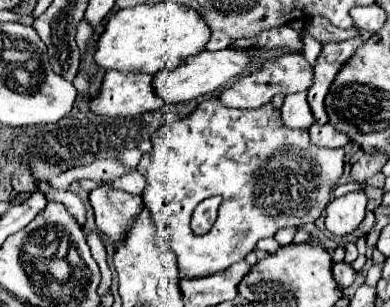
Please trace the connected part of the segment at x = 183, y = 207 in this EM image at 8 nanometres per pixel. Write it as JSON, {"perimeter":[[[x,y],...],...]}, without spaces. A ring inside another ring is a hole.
{"perimeter":[[[207,99],[201,101],[193,113],[167,121],[151,135],[151,143],[153,149],[143,153],[137,165],[137,171],[147,179],[141,197],[157,227],[157,235],[163,235],[177,255],[179,273],[185,279],[211,275],[243,261],[259,239],[273,237],[283,227],[293,227],[293,217],[301,219],[311,211],[323,213],[345,165],[343,149],[317,147],[309,139],[309,129],[285,127],[281,111],[277,111],[273,103],[259,109],[227,109],[219,99]],[[213,195],[223,197],[219,219],[207,235],[195,237],[191,231],[191,215],[203,199]]]}

